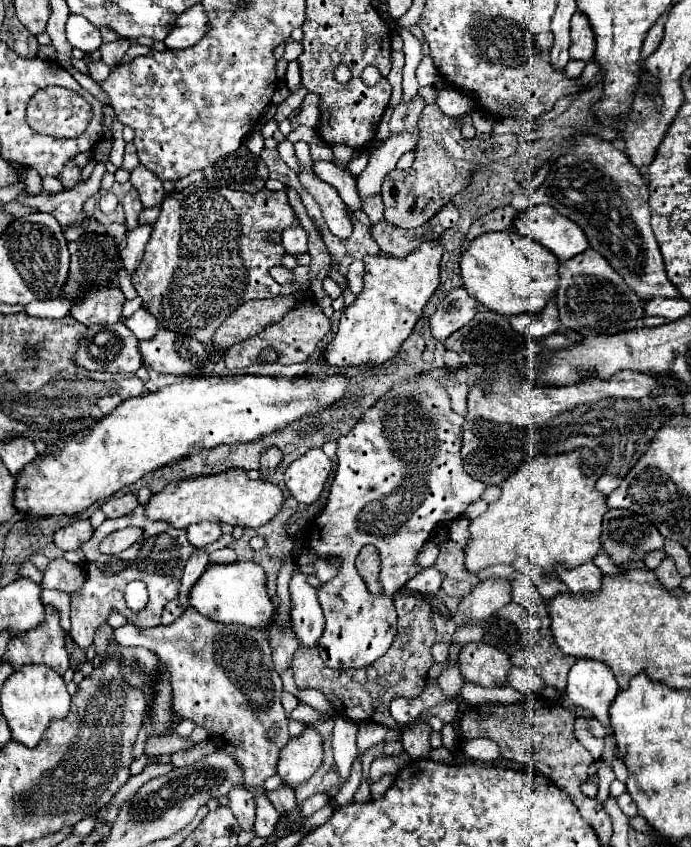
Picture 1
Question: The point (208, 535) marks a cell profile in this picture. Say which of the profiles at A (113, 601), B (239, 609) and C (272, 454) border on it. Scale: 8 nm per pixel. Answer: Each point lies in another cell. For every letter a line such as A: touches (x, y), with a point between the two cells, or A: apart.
A: touches (188, 539)
B: apart
C: apart

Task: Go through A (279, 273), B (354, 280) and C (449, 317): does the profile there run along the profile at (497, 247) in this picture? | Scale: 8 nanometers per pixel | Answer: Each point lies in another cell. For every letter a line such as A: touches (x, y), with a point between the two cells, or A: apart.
A: apart
B: apart
C: touches (471, 296)

